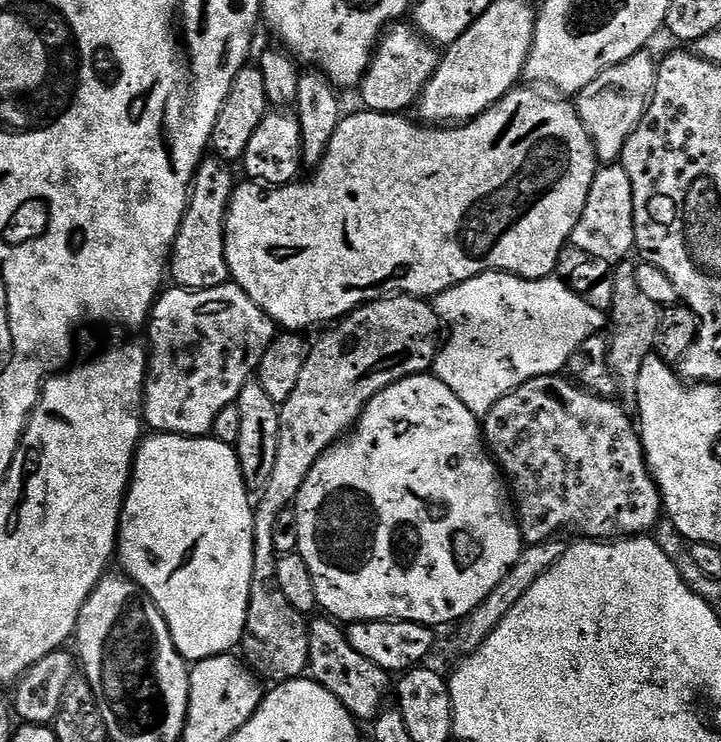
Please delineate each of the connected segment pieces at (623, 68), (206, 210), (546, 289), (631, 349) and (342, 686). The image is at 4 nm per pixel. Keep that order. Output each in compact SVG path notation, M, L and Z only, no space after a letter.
M645 50L631 55L626 62L616 63L576 94L574 107L582 126L586 126L586 134L590 134L597 161L619 161L626 146L626 138L634 134L646 114L656 84L658 67L649 54L650 52Z
M219 158L200 161L196 176L192 179L192 190L188 197L188 208L180 223L176 240L172 243L170 276L177 285L189 292L201 292L229 283L226 262L226 238L224 227L228 217L228 199L232 197L234 179L227 163Z
M483 272L453 288L447 288L435 297L435 307L441 317L453 320L456 325L436 353L434 374L454 394L462 406L477 418L485 416L506 394L539 376L555 376L568 367L570 354L586 342L586 338L603 333L605 313L594 310L570 285L559 278L527 280L511 272Z
M617 263L611 273L614 282L614 302L610 313L612 336L610 335L608 340L608 367L611 368L613 377L621 385L632 386L638 378L638 370L642 370L642 362L646 362L646 358L653 355L654 334L658 334L662 308L661 305L651 301L639 286L636 277L637 265L628 263Z
M331 618L323 619L316 621L313 619L308 626L308 641L310 642L308 672L311 679L326 686L326 690L330 690L330 694L334 694L334 698L338 698L338 702L342 702L342 706L346 706L346 710L357 722L364 722L364 720L371 722L380 715L385 707L384 699L387 696L389 699L390 689L394 684L393 677L386 670L382 670L382 666L374 666L374 662L369 662L363 654L358 654L358 650L354 650L354 646L350 646L347 631L337 621Z

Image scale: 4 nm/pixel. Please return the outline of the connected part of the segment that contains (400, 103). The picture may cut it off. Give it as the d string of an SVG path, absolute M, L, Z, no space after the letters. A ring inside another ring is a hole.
M396 22L381 35L372 62L364 79L358 85L358 93L364 99L363 107L370 112L404 114L408 107L415 105L430 82L434 70L440 64L441 53L437 45L420 35L415 27Z

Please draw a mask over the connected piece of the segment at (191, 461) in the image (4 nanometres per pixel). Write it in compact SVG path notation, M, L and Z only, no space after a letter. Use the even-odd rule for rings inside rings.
M162 432L159 434L148 434L141 439L137 450L136 459L132 461L132 479L128 482L128 494L124 497L124 509L120 512L120 535L118 537L118 564L122 569L123 575L127 579L133 580L140 588L144 590L144 593L150 597L150 599L156 603L158 610L164 616L164 621L168 623L168 629L170 634L174 638L174 646L178 650L178 654L183 660L189 662L195 662L198 660L205 660L211 656L223 656L233 651L232 647L239 645L244 639L244 627L246 626L246 614L248 613L248 607L250 606L250 582L252 581L252 575L254 574L254 518L256 513L254 511L254 500L248 491L246 482L242 478L242 470L240 469L240 463L236 457L236 449L233 445L222 442L215 438L205 438L202 436L176 436L172 432Z

